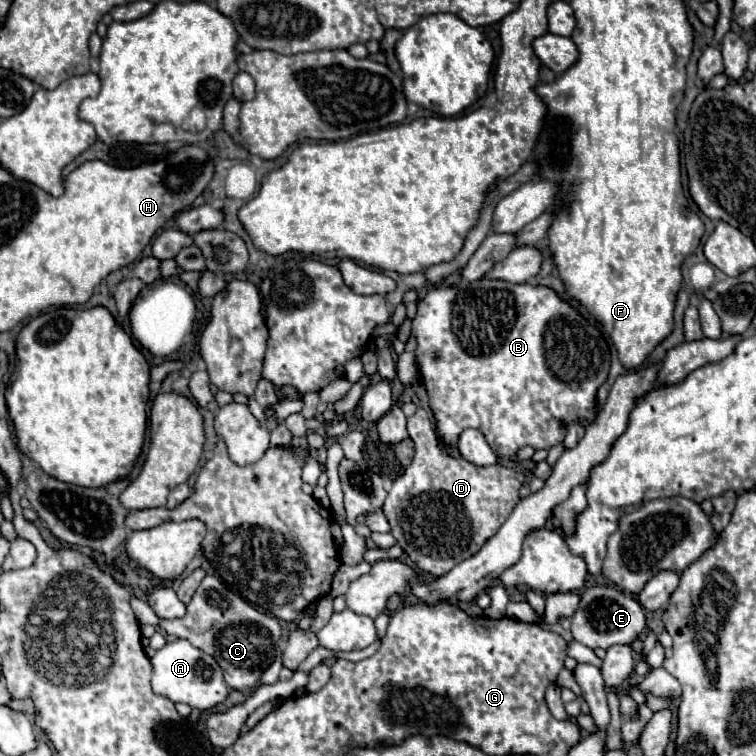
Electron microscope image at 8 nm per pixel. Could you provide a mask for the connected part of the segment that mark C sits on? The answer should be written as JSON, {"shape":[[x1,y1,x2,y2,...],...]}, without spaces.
{"shape":[[217,576,203,578,195,596,187,604,183,618,159,618,157,626,161,626,169,636,185,638,195,648,211,654,221,666,227,686,239,692,251,692,259,684,261,674,273,664,281,640,279,620,255,610,249,602,233,594]]}

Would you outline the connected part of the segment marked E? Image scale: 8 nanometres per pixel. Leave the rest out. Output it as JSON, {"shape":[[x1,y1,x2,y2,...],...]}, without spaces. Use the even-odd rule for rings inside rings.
{"shape":[[593,586,581,594,581,604,571,616,571,634,577,642,589,648,603,648,615,644,631,644,639,634,647,630,643,606,629,594,611,586]]}

